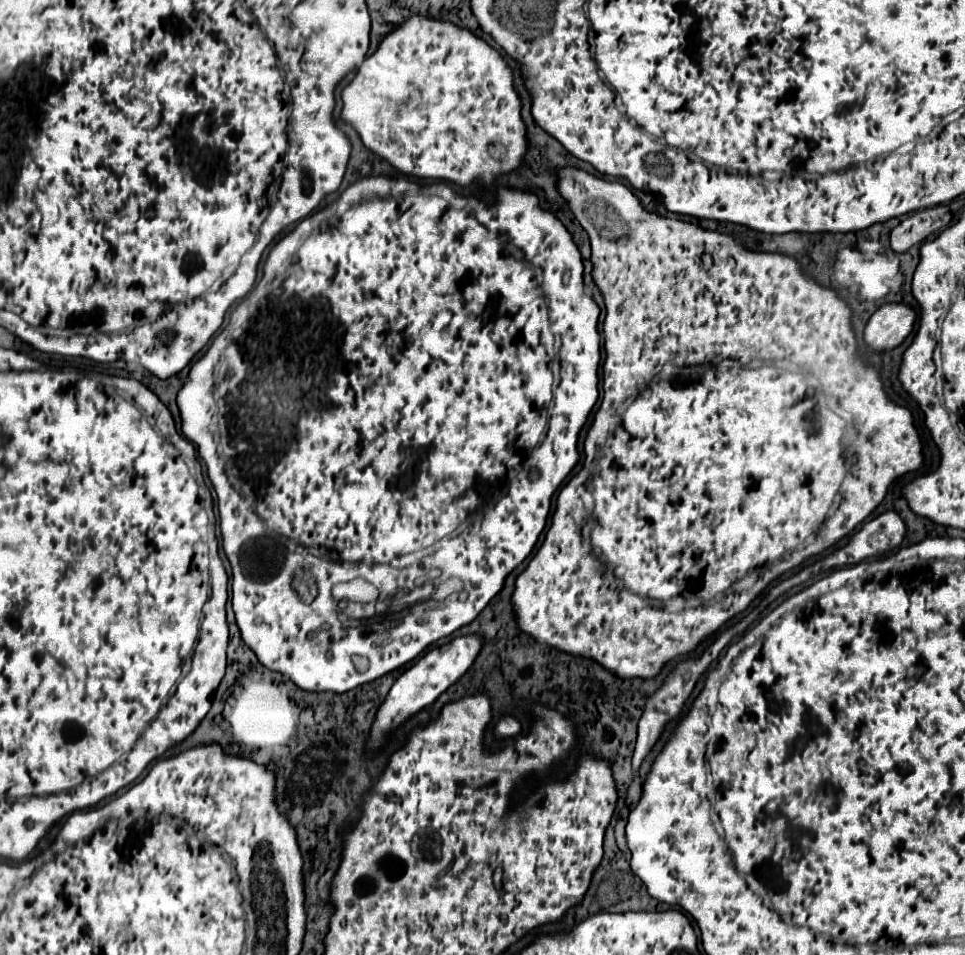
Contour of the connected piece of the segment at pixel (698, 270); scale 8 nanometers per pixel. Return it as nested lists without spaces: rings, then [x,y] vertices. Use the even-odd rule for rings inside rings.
[[[561,167],[561,171],[557,171],[557,173],[555,173],[555,177],[557,177],[557,183],[555,183],[555,187],[557,187],[557,191],[559,191],[559,195],[561,195],[561,197],[563,197],[563,199],[565,199],[565,201],[567,201],[567,205],[569,205],[569,209],[571,209],[571,211],[573,211],[573,215],[575,215],[575,219],[577,219],[577,221],[579,221],[579,225],[581,225],[581,227],[583,227],[583,229],[585,229],[585,231],[587,231],[587,235],[589,235],[589,241],[591,241],[591,261],[593,261],[593,279],[595,279],[595,283],[597,283],[597,287],[599,287],[599,291],[601,291],[601,293],[603,293],[603,297],[605,297],[605,307],[607,307],[607,317],[605,317],[605,323],[603,323],[603,335],[605,335],[605,363],[603,363],[603,385],[605,385],[605,397],[603,397],[603,403],[601,403],[601,407],[599,407],[599,411],[597,411],[597,413],[595,413],[595,421],[593,421],[593,425],[591,425],[591,431],[589,431],[589,433],[587,433],[587,435],[586,435],[586,439],[585,439],[585,442],[584,442],[584,451],[585,451],[585,454],[586,454],[586,457],[585,457],[585,467],[583,467],[583,471],[581,471],[581,473],[578,473],[578,474],[577,474],[577,475],[575,475],[575,477],[573,477],[573,479],[571,479],[571,481],[569,481],[569,483],[567,483],[567,485],[565,485],[565,487],[563,487],[563,491],[561,491],[561,495],[559,495],[559,497],[557,497],[557,511],[555,511],[555,517],[553,517],[553,519],[555,519],[555,521],[553,521],[553,525],[551,525],[551,529],[549,529],[549,533],[547,533],[547,537],[545,537],[545,541],[543,541],[543,545],[541,545],[541,549],[539,549],[539,551],[537,551],[537,553],[535,553],[535,557],[533,557],[533,559],[531,559],[531,561],[529,561],[529,565],[527,565],[527,569],[525,569],[525,571],[523,571],[523,573],[521,573],[521,575],[519,575],[519,577],[517,577],[517,581],[515,581],[515,591],[513,591],[513,609],[515,609],[515,613],[517,613],[517,623],[519,623],[519,627],[521,627],[521,629],[523,629],[523,631],[525,631],[525,633],[529,633],[529,635],[531,635],[531,637],[535,637],[535,639],[537,639],[537,641],[541,641],[541,643],[547,643],[547,645],[551,645],[551,647],[557,647],[557,649],[561,649],[561,651],[567,651],[567,653],[573,653],[573,655],[583,655],[583,657],[593,657],[593,659],[595,659],[595,661],[599,661],[599,663],[601,663],[601,665],[603,665],[603,667],[605,667],[605,669],[609,669],[609,671],[611,671],[611,673],[615,673],[615,675],[619,675],[619,677],[621,677],[621,679],[629,679],[629,677],[643,677],[643,679],[647,679],[647,677],[655,677],[655,675],[657,675],[657,673],[659,673],[659,671],[661,671],[661,667],[663,667],[663,665],[665,665],[665,663],[667,663],[667,661],[671,661],[671,659],[675,659],[675,657],[681,657],[681,655],[687,655],[687,653],[691,653],[691,651],[693,651],[693,649],[695,649],[695,647],[697,647],[697,645],[699,645],[699,643],[701,643],[701,641],[703,641],[703,639],[705,639],[705,637],[707,637],[707,635],[711,635],[711,633],[713,633],[713,631],[717,631],[717,629],[719,629],[719,627],[721,627],[721,625],[723,625],[723,623],[726,623],[726,622],[728,622],[728,621],[729,621],[729,620],[731,620],[731,617],[735,617],[735,615],[737,615],[737,613],[739,613],[739,611],[743,611],[743,609],[747,609],[747,607],[749,607],[749,605],[751,605],[751,601],[753,601],[753,599],[755,599],[755,597],[757,597],[757,598],[758,598],[758,597],[759,597],[759,596],[761,596],[761,595],[762,595],[762,594],[763,594],[763,591],[766,591],[766,589],[767,589],[767,588],[768,588],[768,587],[769,587],[769,583],[771,583],[771,581],[775,581],[775,580],[777,580],[777,579],[779,579],[779,578],[780,578],[780,577],[782,577],[782,576],[783,576],[783,575],[785,575],[785,574],[787,574],[787,573],[789,573],[789,572],[791,572],[791,571],[792,571],[792,570],[794,570],[794,569],[795,569],[795,568],[796,568],[796,567],[797,567],[797,565],[801,565],[801,563],[803,563],[803,561],[805,561],[805,559],[809,559],[809,557],[811,557],[811,555],[817,555],[817,553],[821,553],[821,551],[823,551],[823,549],[827,549],[827,547],[831,547],[831,545],[833,545],[833,543],[837,543],[837,541],[839,541],[839,539],[841,539],[841,537],[845,537],[845,535],[847,535],[847,533],[851,533],[851,531],[853,531],[853,529],[855,529],[855,527],[857,527],[857,525],[859,525],[859,523],[861,523],[861,521],[863,521],[863,519],[867,519],[867,517],[869,517],[869,513],[871,513],[871,511],[873,511],[873,509],[875,509],[875,507],[877,507],[877,505],[879,505],[879,503],[881,503],[881,501],[883,501],[883,497],[885,497],[885,493],[887,493],[887,487],[889,487],[889,483],[893,483],[893,479],[895,479],[895,477],[901,477],[901,475],[905,475],[905,473],[909,473],[909,471],[915,471],[915,469],[919,469],[919,467],[921,467],[921,465],[923,465],[923,455],[921,455],[921,441],[919,441],[919,433],[917,433],[917,429],[915,429],[915,427],[913,427],[913,417],[911,417],[911,413],[909,413],[909,411],[907,411],[907,409],[903,409],[903,407],[899,407],[899,405],[895,405],[895,403],[891,403],[891,401],[889,401],[889,397],[887,397],[887,395],[885,395],[885,391],[883,391],[883,385],[881,385],[881,379],[879,379],[879,373],[877,373],[877,371],[875,371],[875,369],[871,369],[871,367],[867,367],[867,365],[865,365],[865,363],[863,363],[863,367],[851,367],[851,365],[841,365],[841,359],[843,359],[843,357],[845,357],[845,355],[849,355],[849,357],[851,357],[851,353],[853,353],[853,355],[855,355],[855,359],[859,359],[859,357],[857,357],[857,349],[855,349],[855,335],[853,335],[853,329],[851,329],[851,311],[849,311],[849,307],[847,307],[847,303],[845,303],[845,301],[843,301],[843,299],[841,299],[841,297],[839,297],[839,295],[837,295],[837,293],[835,293],[835,291],[833,291],[833,289],[825,289],[825,287],[821,287],[821,285],[817,285],[817,283],[815,283],[815,281],[813,281],[813,279],[809,279],[809,277],[805,277],[805,275],[803,275],[803,273],[801,273],[801,267],[799,267],[799,263],[797,263],[797,261],[795,261],[795,259],[793,259],[793,257],[787,257],[787,255],[779,255],[779,253],[755,253],[755,251],[747,251],[747,249],[745,249],[745,247],[741,247],[741,245],[739,245],[739,243],[737,243],[737,241],[735,241],[735,239],[733,239],[733,237],[729,237],[729,235],[723,235],[723,233],[715,233],[715,231],[705,231],[705,229],[701,229],[701,227],[697,227],[697,225],[693,225],[693,223],[685,223],[685,221],[675,221],[675,219],[665,219],[665,217],[661,217],[661,215],[657,215],[657,213],[649,213],[649,211],[645,211],[645,209],[643,209],[643,207],[641,207],[641,203],[639,203],[639,199],[637,199],[637,197],[635,197],[635,195],[633,195],[633,193],[631,193],[631,191],[629,191],[629,189],[627,189],[627,187],[625,187],[625,185],[621,185],[621,183],[609,183],[609,181],[603,181],[603,179],[599,179],[599,177],[595,177],[595,175],[589,175],[589,173],[587,173],[587,171],[583,171],[583,169],[577,169],[577,167]],[[667,363],[671,363],[671,365],[673,365],[673,367],[677,367],[677,369],[679,369],[679,373],[677,373],[677,375],[675,375],[675,377],[673,377],[673,379],[671,379],[671,381],[661,381],[661,383],[657,383],[657,385],[649,385],[649,383],[651,383],[651,379],[653,379],[653,377],[655,377],[655,375],[657,375],[657,373],[661,373],[661,369],[663,369],[663,365],[667,365]],[[633,395],[635,395],[635,401],[633,401],[633,403],[631,403],[631,405],[629,405],[629,407],[627,407],[627,411],[625,411],[625,413],[623,413],[623,417],[621,417],[621,416],[620,416],[620,415],[619,415],[619,414],[618,414],[618,412],[617,412],[617,409],[618,409],[618,408],[620,408],[620,407],[621,407],[621,406],[623,406],[623,404],[624,404],[624,403],[625,403],[625,402],[626,402],[626,401],[627,401],[627,400],[628,400],[628,399],[629,399],[629,398],[630,398],[630,397],[633,397]],[[847,450],[853,450],[853,455],[855,455],[855,464],[854,464],[854,465],[853,465],[853,461],[851,461],[851,457],[849,457],[849,455],[847,455],[847,453],[845,453],[845,452],[846,452],[846,451],[847,451]],[[589,477],[591,477],[591,483],[593,483],[593,485],[595,485],[595,491],[593,491],[593,495],[595,495],[595,511],[593,511],[593,517],[591,517],[591,525],[593,525],[593,531],[591,531],[591,545],[593,545],[593,549],[591,549],[591,545],[590,545],[590,537],[589,537],[589,534],[590,534],[590,532],[588,532],[588,537],[585,537],[585,533],[582,533],[582,532],[581,532],[581,531],[582,531],[582,529],[585,529],[585,519],[584,519],[584,516],[585,516],[585,515],[586,515],[586,513],[587,513],[587,512],[586,512],[586,509],[585,509],[585,507],[584,507],[584,505],[583,505],[583,501],[581,501],[581,499],[579,499],[579,493],[577,493],[577,489],[579,489],[579,487],[585,487],[585,483],[587,483],[587,481],[589,481]],[[837,485],[841,485],[841,489],[839,489],[839,493],[841,493],[841,495],[843,495],[843,499],[841,499],[841,503],[839,503],[839,507],[837,507],[837,511],[835,511],[835,513],[833,513],[833,515],[829,515],[829,507],[831,507],[831,503],[833,503],[833,499],[835,499],[835,495],[837,495]],[[811,533],[813,533],[813,535],[815,535],[815,539],[817,539],[817,541],[813,541],[813,543],[811,543],[811,545],[805,545],[805,547],[803,547],[803,545],[801,545],[801,543],[803,543],[803,541],[805,541],[805,539],[807,539],[807,537],[809,537],[809,535],[811,535]],[[605,567],[607,567],[607,573],[609,573],[609,575],[615,575],[615,577],[617,577],[617,579],[621,579],[621,581],[623,581],[623,583],[625,583],[625,587],[627,587],[627,589],[629,589],[629,591],[633,591],[633,593],[630,593],[630,592],[627,592],[627,591],[626,591],[626,590],[625,590],[625,589],[624,589],[624,586],[623,586],[623,584],[622,584],[622,582],[620,582],[620,581],[618,581],[618,580],[616,580],[616,579],[612,579],[612,581],[611,581],[611,579],[609,579],[609,577],[607,577],[607,575],[605,575]],[[577,613],[583,613],[583,619],[581,619],[581,621],[579,621],[579,623],[577,623]]]

